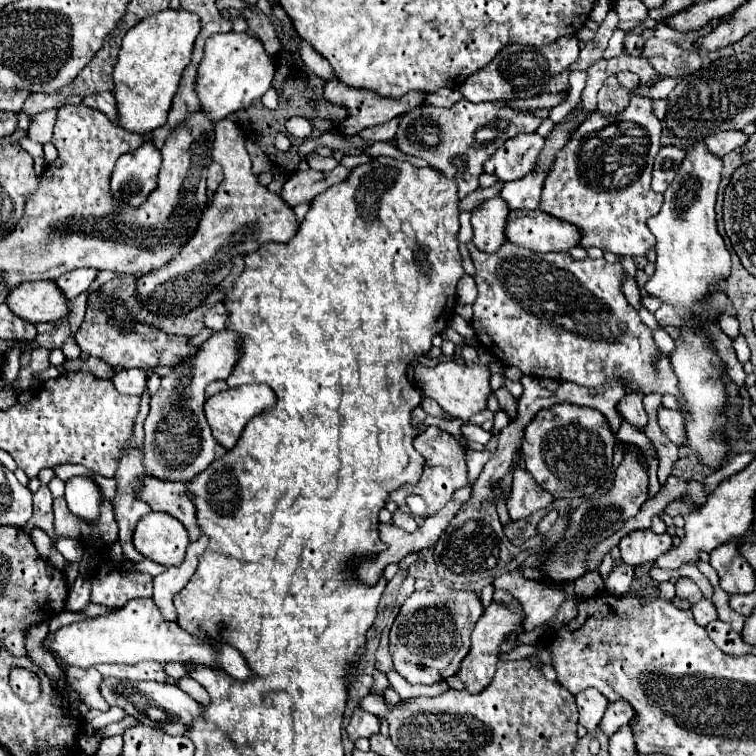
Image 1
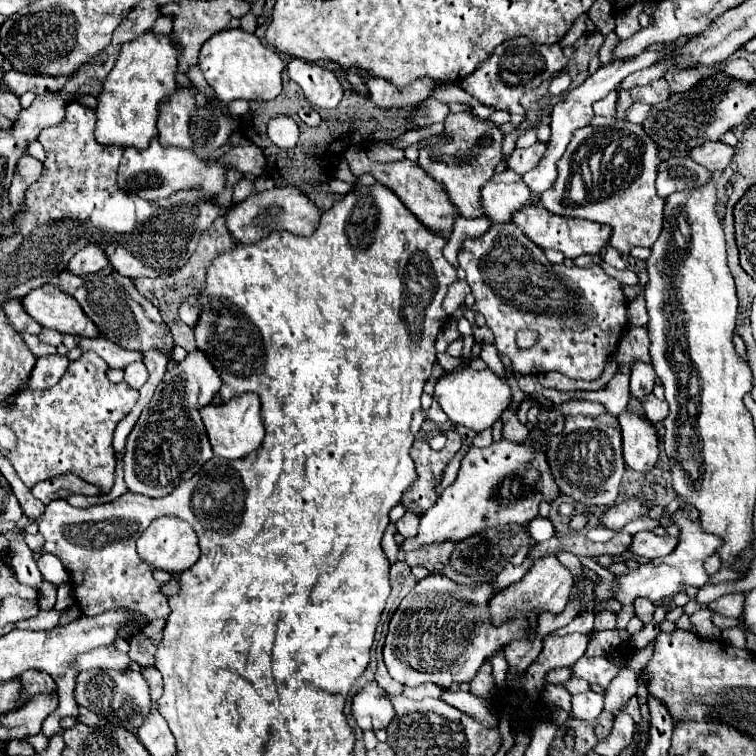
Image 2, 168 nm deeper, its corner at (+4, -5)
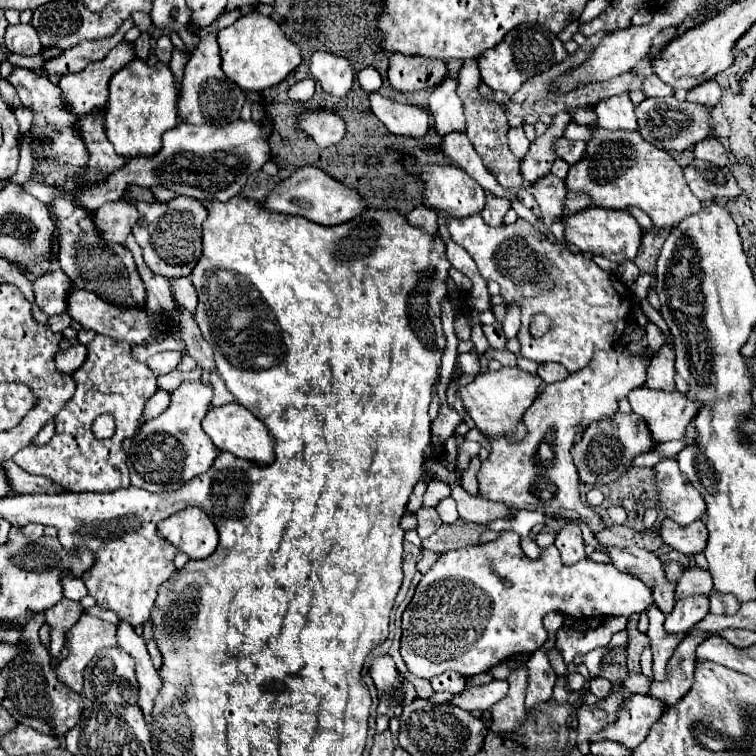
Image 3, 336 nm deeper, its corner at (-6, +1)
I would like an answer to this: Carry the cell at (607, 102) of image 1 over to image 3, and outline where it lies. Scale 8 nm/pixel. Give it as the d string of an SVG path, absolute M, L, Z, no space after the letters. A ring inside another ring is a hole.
M628 92L606 98L596 104L598 114L598 126L608 130L636 130L636 116L634 116L634 104L628 98Z

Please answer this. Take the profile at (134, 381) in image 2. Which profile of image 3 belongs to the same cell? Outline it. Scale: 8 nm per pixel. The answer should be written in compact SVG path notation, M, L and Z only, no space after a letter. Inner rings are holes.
M160 352L150 356L146 364L148 368L152 368L152 372L156 372L156 376L160 376L160 374L168 374L176 370L182 358L184 358L184 352Z

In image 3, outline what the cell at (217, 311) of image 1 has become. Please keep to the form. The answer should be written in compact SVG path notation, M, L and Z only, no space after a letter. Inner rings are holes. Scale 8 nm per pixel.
M176 278L170 282L170 290L172 290L172 298L176 304L184 306L186 310L194 312L196 310L196 290L190 282L190 278Z

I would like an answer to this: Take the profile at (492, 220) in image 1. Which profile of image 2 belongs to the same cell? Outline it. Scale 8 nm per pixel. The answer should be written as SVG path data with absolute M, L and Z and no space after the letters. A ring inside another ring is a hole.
M510 170L494 174L490 182L486 182L480 190L480 204L484 210L484 218L490 220L490 224L502 224L502 222L512 222L512 214L516 210L520 210L522 206L526 206L530 202L530 188L522 182L522 178L518 174L512 174Z

